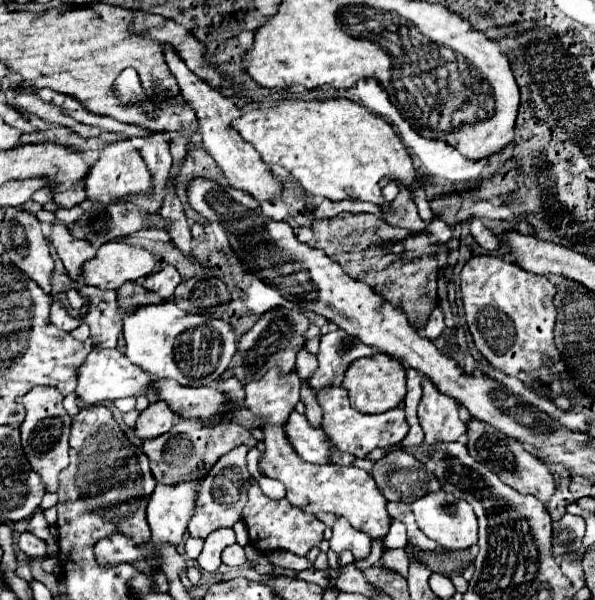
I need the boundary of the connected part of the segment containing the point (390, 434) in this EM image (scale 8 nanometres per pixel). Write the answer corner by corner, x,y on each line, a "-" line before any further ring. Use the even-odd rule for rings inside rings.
333,385
323,387
321,391
317,391
317,403
323,409
323,423
321,423
323,431
339,451
345,451
353,457
367,457
375,447
397,445
399,441
403,441
403,437
409,431
409,425
405,421
405,411
401,407
395,407
387,413
375,413
375,415
359,413
349,405
347,391
343,387
333,387

